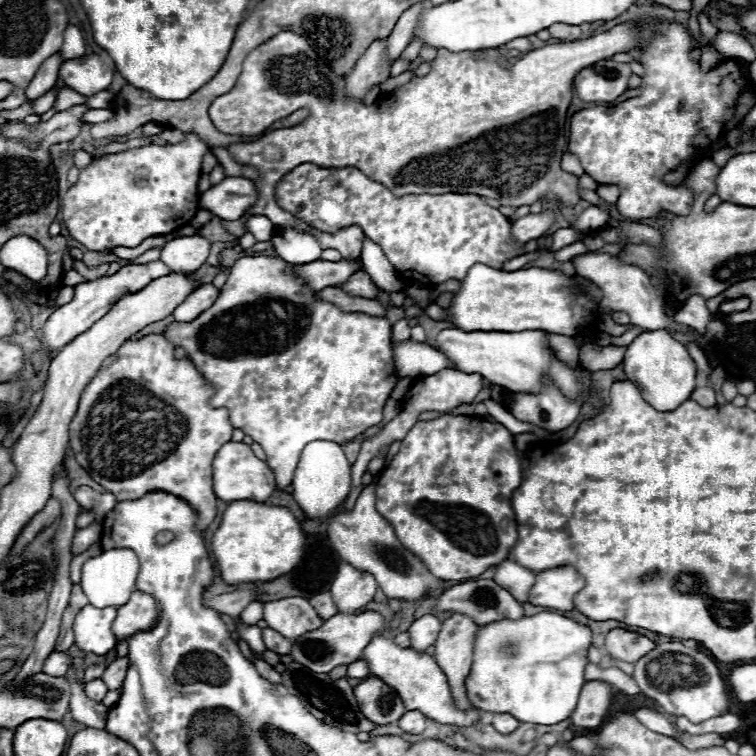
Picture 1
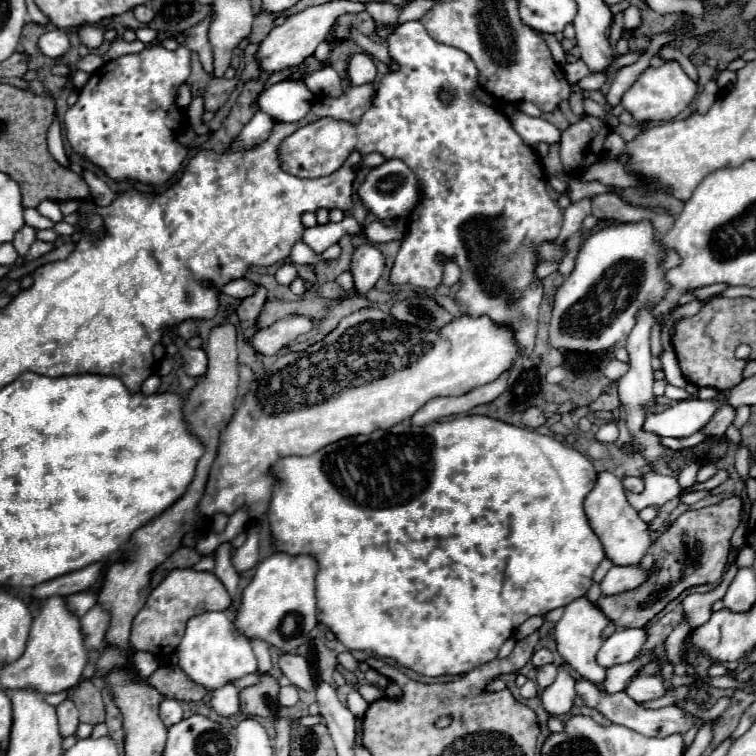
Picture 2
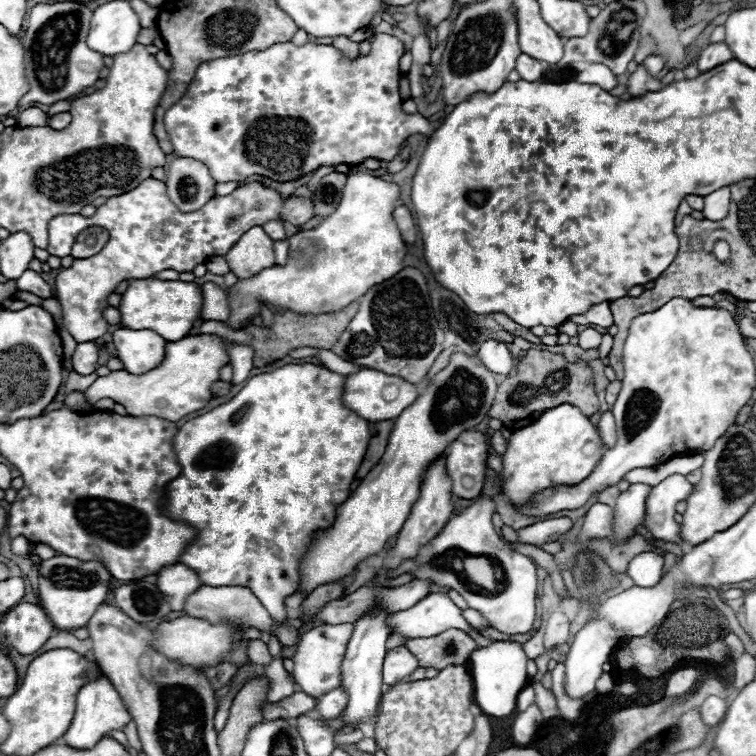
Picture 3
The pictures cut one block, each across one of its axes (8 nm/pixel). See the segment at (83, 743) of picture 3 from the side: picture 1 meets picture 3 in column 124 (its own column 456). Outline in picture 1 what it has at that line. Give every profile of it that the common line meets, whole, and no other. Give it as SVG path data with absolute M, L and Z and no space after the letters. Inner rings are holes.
M374 634L370 646L366 646L366 650L362 652L362 660L368 662L372 676L384 680L388 686L392 686L398 692L398 696L406 704L406 710L420 710L430 720L436 720L440 724L454 724L454 726L472 726L480 720L480 710L472 708L468 712L462 712L456 708L446 676L430 654L416 652L414 648L402 648L394 642L392 636Z

